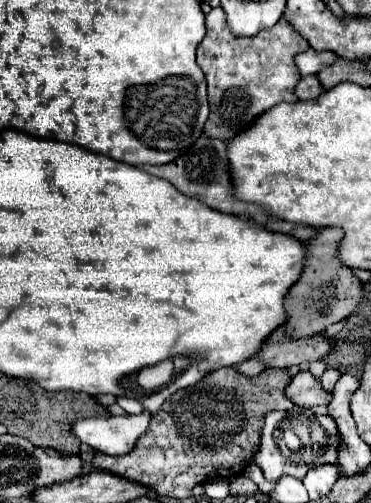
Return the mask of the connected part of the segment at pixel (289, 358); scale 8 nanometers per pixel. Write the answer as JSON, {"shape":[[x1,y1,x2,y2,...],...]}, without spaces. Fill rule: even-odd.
{"shape":[[277,329,265,341,257,357,261,357,267,367,291,367,321,359,329,351,331,351,331,339,327,337,327,351,325,351,325,335,313,335,309,339,289,339,285,331]]}

